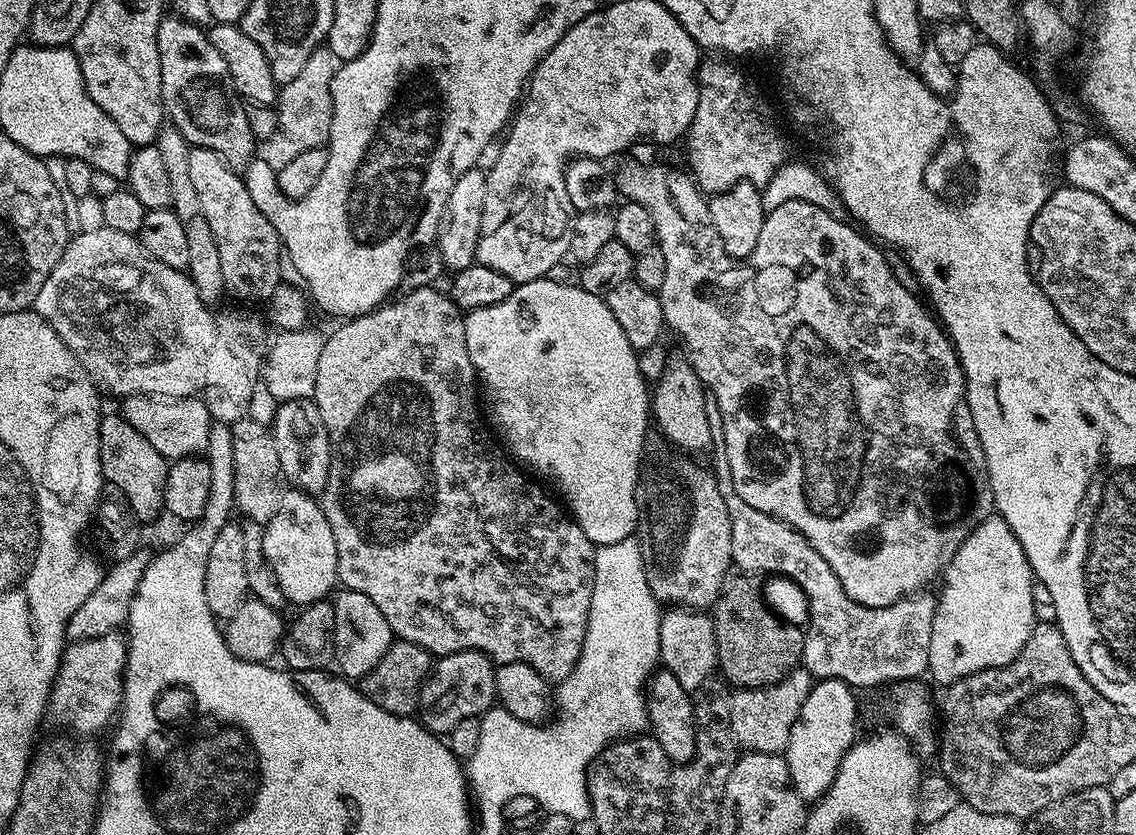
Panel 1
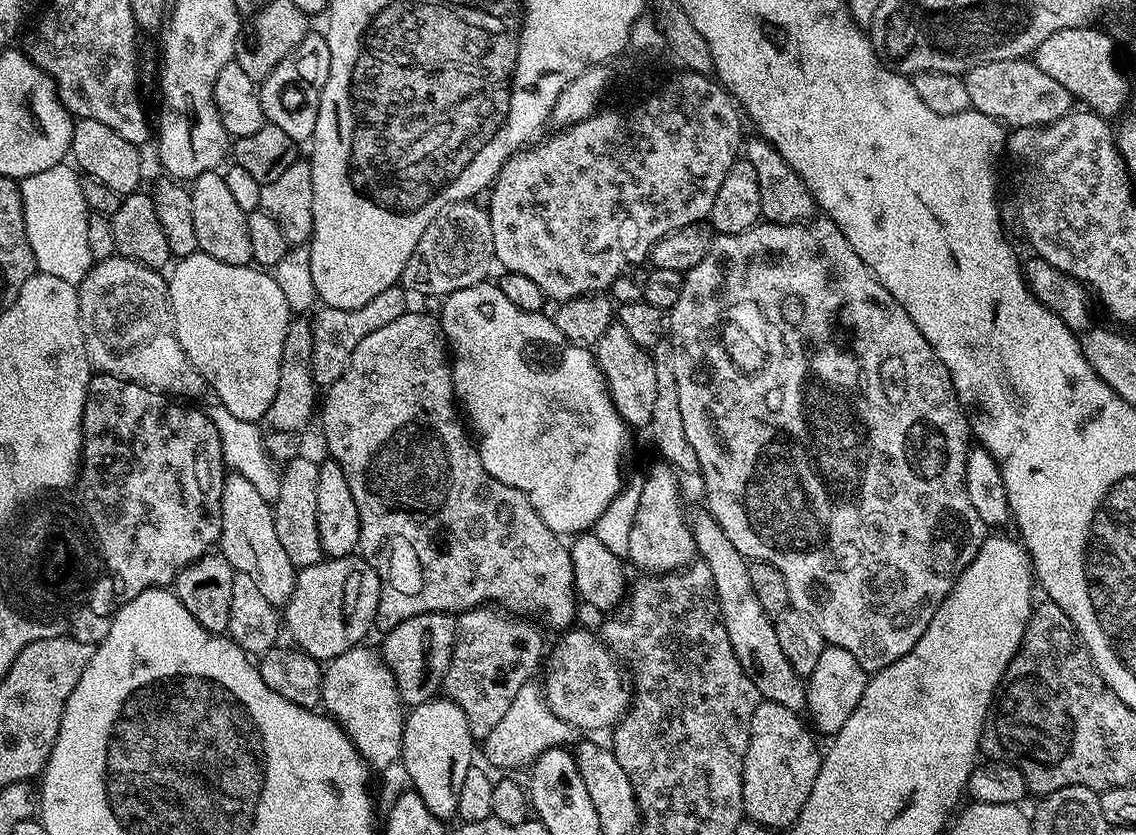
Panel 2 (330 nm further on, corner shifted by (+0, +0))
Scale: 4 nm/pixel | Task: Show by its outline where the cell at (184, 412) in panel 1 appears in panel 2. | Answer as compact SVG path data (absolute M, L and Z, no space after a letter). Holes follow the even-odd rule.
M228 474L222 490L222 530L218 541L219 551L235 571L250 574L266 602L277 606L287 605L296 585L297 569L292 567L282 542L278 542L278 530L274 530L273 505L256 489L257 482L247 475Z

